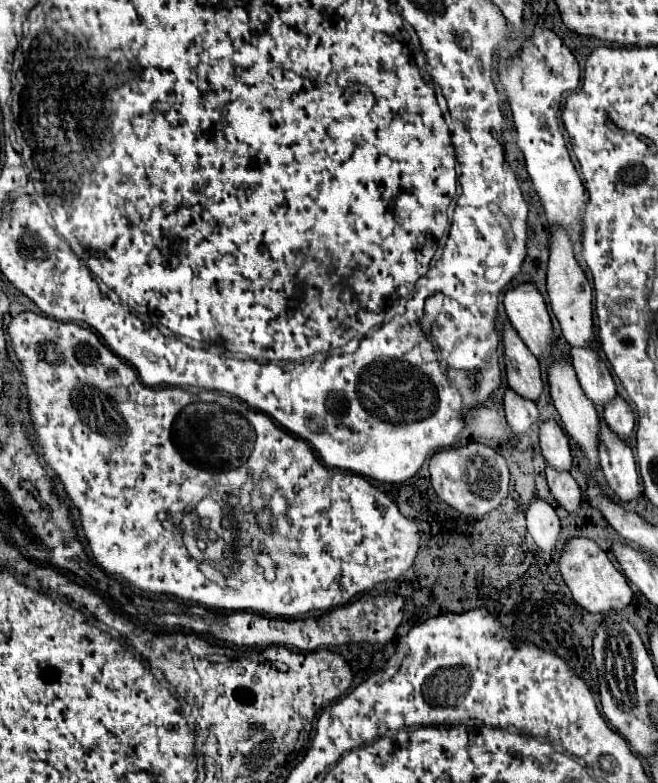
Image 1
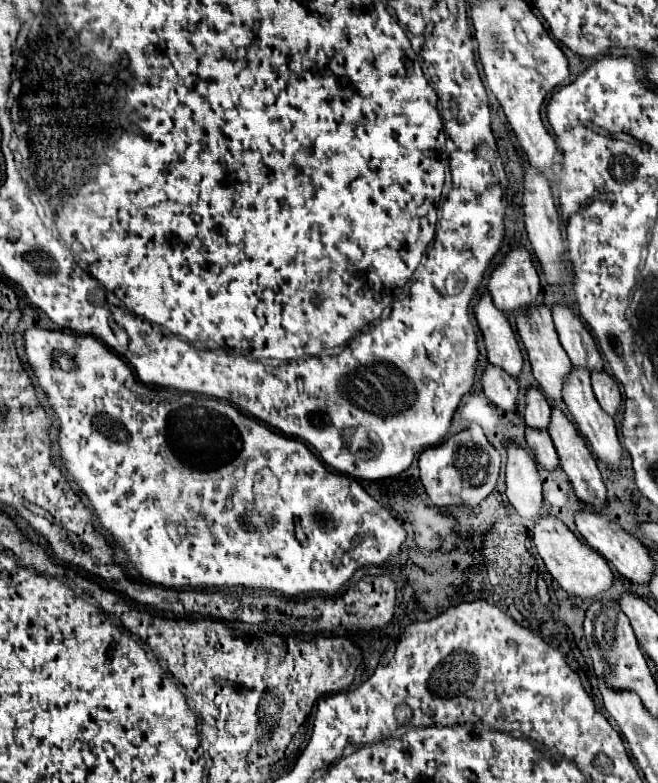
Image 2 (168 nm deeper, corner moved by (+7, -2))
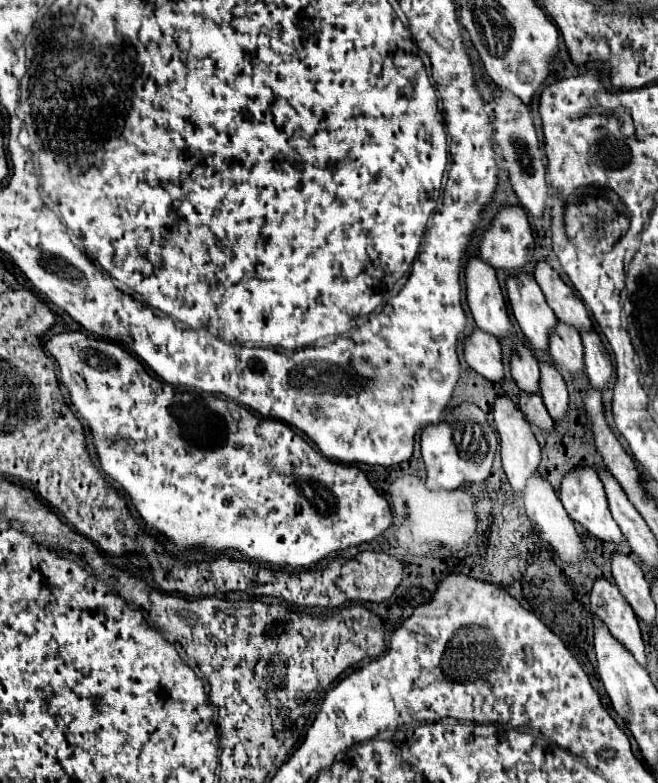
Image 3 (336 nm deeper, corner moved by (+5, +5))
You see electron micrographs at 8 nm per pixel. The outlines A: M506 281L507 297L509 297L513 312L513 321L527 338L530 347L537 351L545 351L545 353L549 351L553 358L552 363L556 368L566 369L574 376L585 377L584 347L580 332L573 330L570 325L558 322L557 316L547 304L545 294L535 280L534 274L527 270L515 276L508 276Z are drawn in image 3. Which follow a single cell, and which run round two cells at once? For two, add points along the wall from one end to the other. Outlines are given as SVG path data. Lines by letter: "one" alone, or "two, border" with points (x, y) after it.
A: two, border (558, 322), (549, 337), (549, 350)

